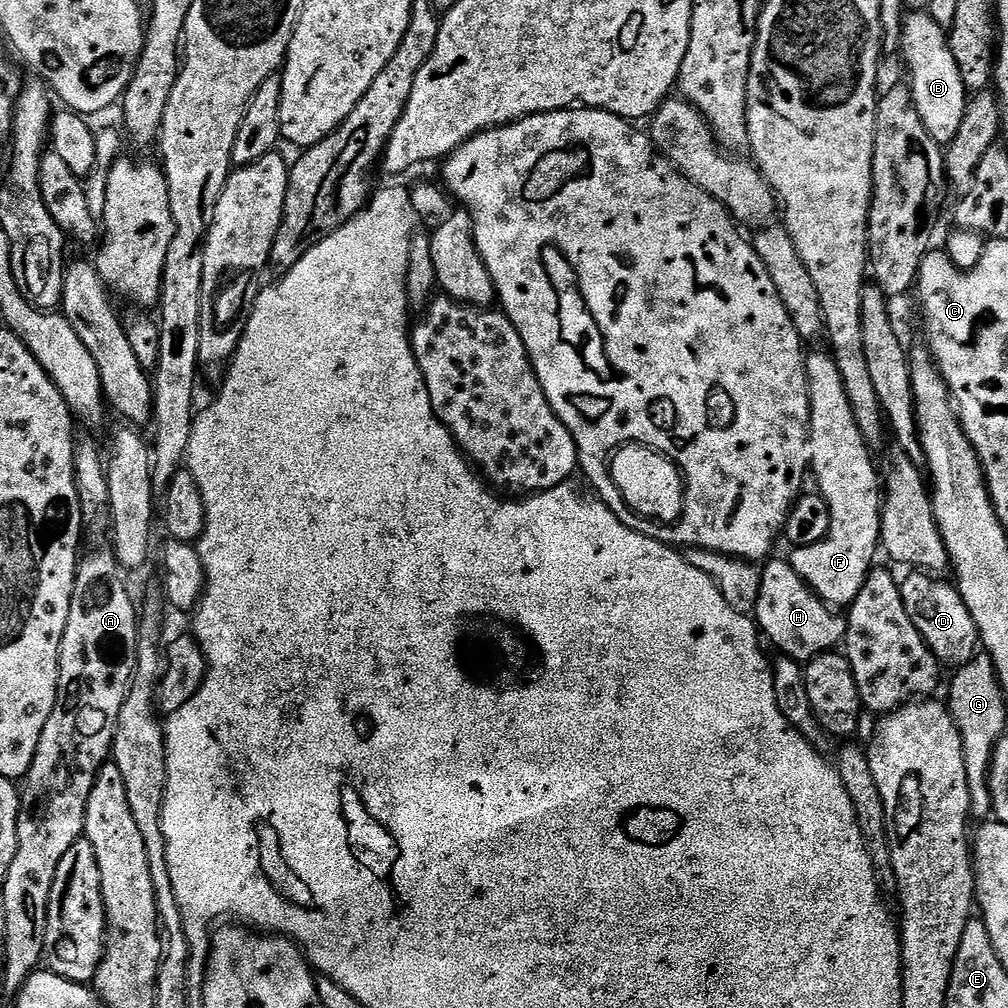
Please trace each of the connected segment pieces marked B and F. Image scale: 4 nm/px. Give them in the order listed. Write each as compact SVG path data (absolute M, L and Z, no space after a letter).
M920 10L913 16L911 13L902 29L903 52L904 64L908 67L907 83L912 89L912 101L922 118L922 126L926 126L934 143L947 146L954 134L958 134L958 126L962 126L970 93L962 82L962 74L958 74L958 62L954 62L945 29L940 28L927 11Z
M823 350L824 352L807 353L804 369L806 370L806 378L808 379L808 393L810 394L810 422L808 423L808 450L810 453L810 472L811 475L816 475L815 487L820 493L820 497L826 502L826 506L830 512L830 526L828 532L824 535L824 539L820 540L814 546L806 546L805 548L793 547L791 549L792 556L790 555L790 563L796 573L799 574L803 580L811 586L813 592L829 606L847 606L851 604L852 599L858 594L861 589L862 582L868 576L870 569L873 567L876 552L878 556L878 549L880 548L880 506L882 503L882 476L876 468L872 465L872 456L870 453L870 446L862 438L862 434L858 430L858 422L854 422L854 410L850 410L850 398L846 398L846 386L842 382L842 374L838 374L838 366L836 359L833 358L831 351Z

